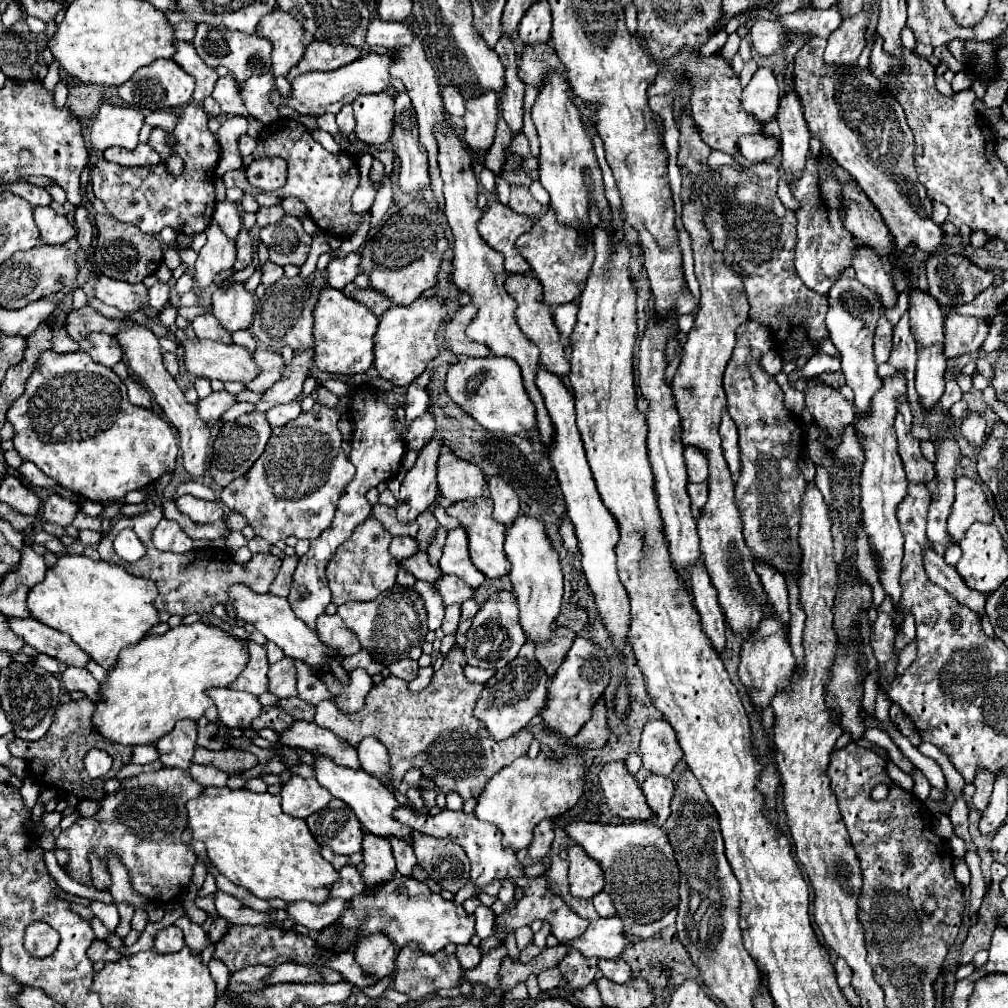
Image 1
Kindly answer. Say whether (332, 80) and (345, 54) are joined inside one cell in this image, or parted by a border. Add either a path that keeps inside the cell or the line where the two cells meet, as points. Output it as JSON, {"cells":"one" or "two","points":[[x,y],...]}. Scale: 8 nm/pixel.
{"cells":"two","points":[[290,80],[310,72],[339,70],[339,67],[354,63],[359,57],[362,57],[362,54]]}

